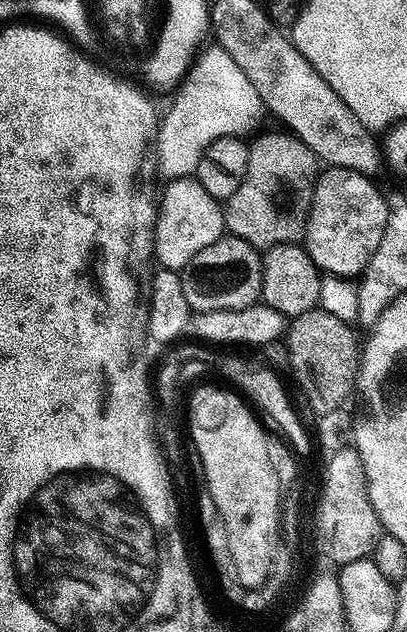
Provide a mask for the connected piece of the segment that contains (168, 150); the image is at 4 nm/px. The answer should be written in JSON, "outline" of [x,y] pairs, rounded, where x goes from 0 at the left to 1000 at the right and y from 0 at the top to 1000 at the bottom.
{"outline":[[[575,100],[575,109],[575,116],[590,116],[595,128],[516,128],[516,138],[491,134],[482,141],[440,130],[418,172],[391,193],[388,218],[381,223],[378,241],[388,247],[391,275],[405,285],[474,278],[501,239],[531,220],[597,215],[646,182],[649,171],[627,138],[582,100]]]}

